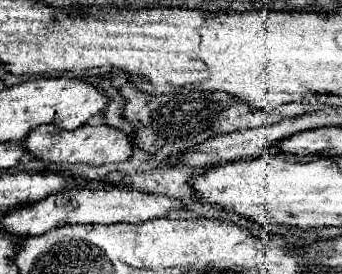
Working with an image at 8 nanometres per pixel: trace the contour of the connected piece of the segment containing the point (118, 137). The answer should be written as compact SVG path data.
M39 125L31 129L23 141L23 147L27 153L31 153L35 159L57 163L57 165L73 165L73 163L87 163L87 165L103 165L103 163L123 163L127 161L133 151L131 143L125 133L119 129L107 127L107 125L83 125L73 131L61 131L51 125Z

